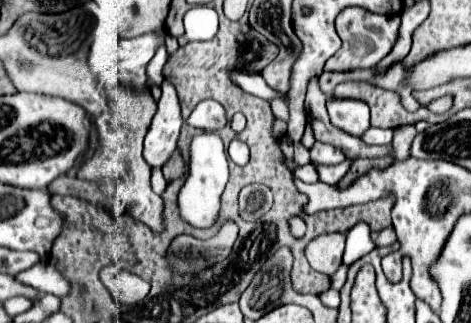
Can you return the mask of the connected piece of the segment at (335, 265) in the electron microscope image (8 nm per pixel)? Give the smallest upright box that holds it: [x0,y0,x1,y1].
[305,233,345,277]

